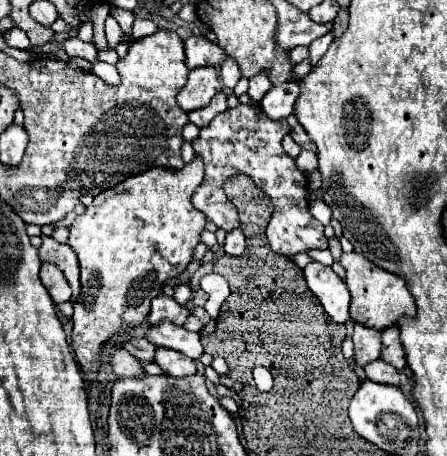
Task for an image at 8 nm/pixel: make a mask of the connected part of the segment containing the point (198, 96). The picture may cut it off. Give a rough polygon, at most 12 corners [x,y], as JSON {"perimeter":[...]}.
{"perimeter":[[215,67],[189,71],[177,93],[183,111],[207,107],[221,91]]}

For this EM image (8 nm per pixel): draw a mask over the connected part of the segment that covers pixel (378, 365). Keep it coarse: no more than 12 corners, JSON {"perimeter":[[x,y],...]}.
{"perimeter":[[377,359],[365,367],[367,379],[399,385],[399,371]]}

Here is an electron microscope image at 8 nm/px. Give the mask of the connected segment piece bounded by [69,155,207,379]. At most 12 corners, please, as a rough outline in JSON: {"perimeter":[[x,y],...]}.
{"perimeter":[[203,159],[99,193],[69,229],[71,345],[139,325],[201,243]]}

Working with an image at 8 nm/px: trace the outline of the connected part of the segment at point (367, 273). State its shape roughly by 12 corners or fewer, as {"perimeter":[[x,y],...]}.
{"perimeter":[[355,251],[347,271],[351,321],[383,329],[415,315],[401,277]]}

